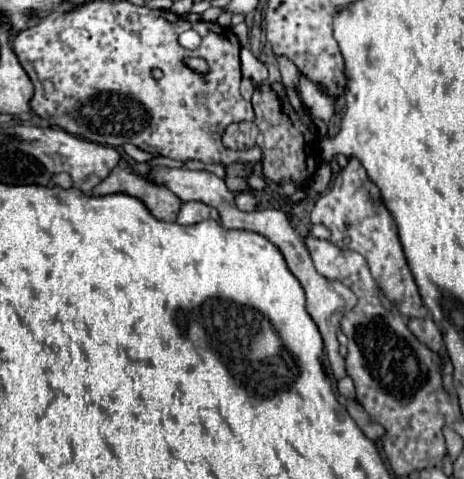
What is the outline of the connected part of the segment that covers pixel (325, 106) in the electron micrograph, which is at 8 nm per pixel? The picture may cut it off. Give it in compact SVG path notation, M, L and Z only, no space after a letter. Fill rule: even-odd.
M302 76L300 78L300 84L298 84L298 92L300 92L300 98L302 98L304 110L310 116L316 116L316 118L320 118L324 122L328 122L332 118L336 98L324 94L318 84L314 84L306 76Z

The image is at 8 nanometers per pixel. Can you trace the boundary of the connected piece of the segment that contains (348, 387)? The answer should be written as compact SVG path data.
M346 376L346 378L342 378L342 380L338 382L338 390L340 390L342 396L346 396L346 398L350 398L350 400L356 400L356 388L354 388L354 382L352 382L350 376Z

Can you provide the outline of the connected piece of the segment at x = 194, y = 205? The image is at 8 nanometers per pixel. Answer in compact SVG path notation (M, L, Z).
M184 202L178 216L176 216L176 222L178 224L198 224L206 218L212 218L212 220L220 220L218 212L202 202Z

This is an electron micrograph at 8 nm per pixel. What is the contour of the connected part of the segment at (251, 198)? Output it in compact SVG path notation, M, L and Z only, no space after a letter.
M240 192L240 194L236 194L236 206L244 212L252 212L258 208L258 200L252 192Z

